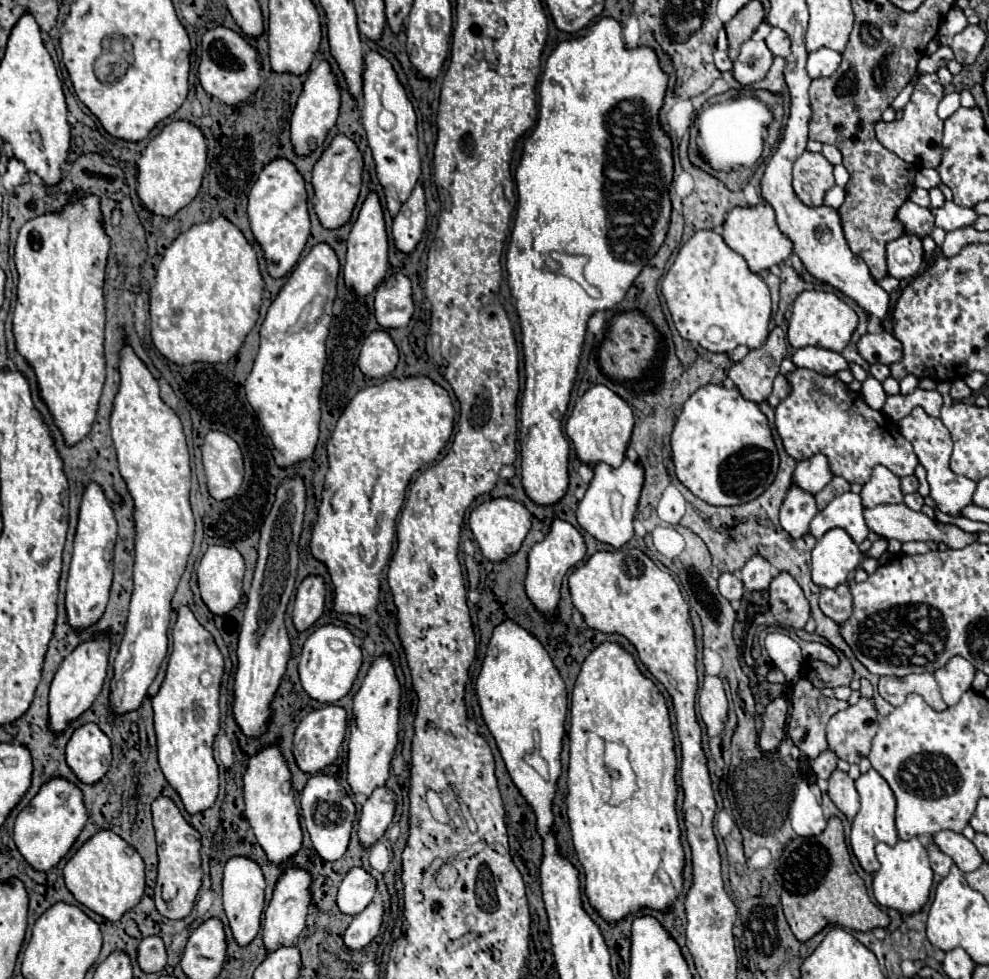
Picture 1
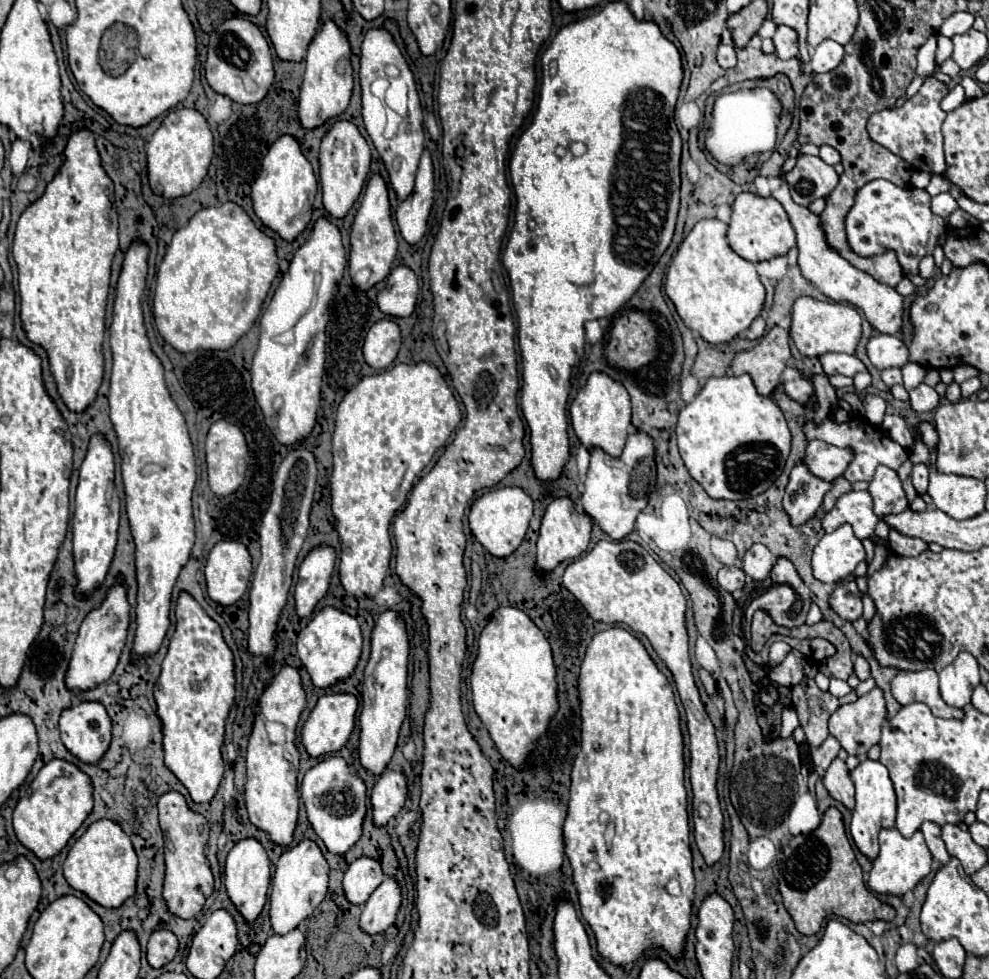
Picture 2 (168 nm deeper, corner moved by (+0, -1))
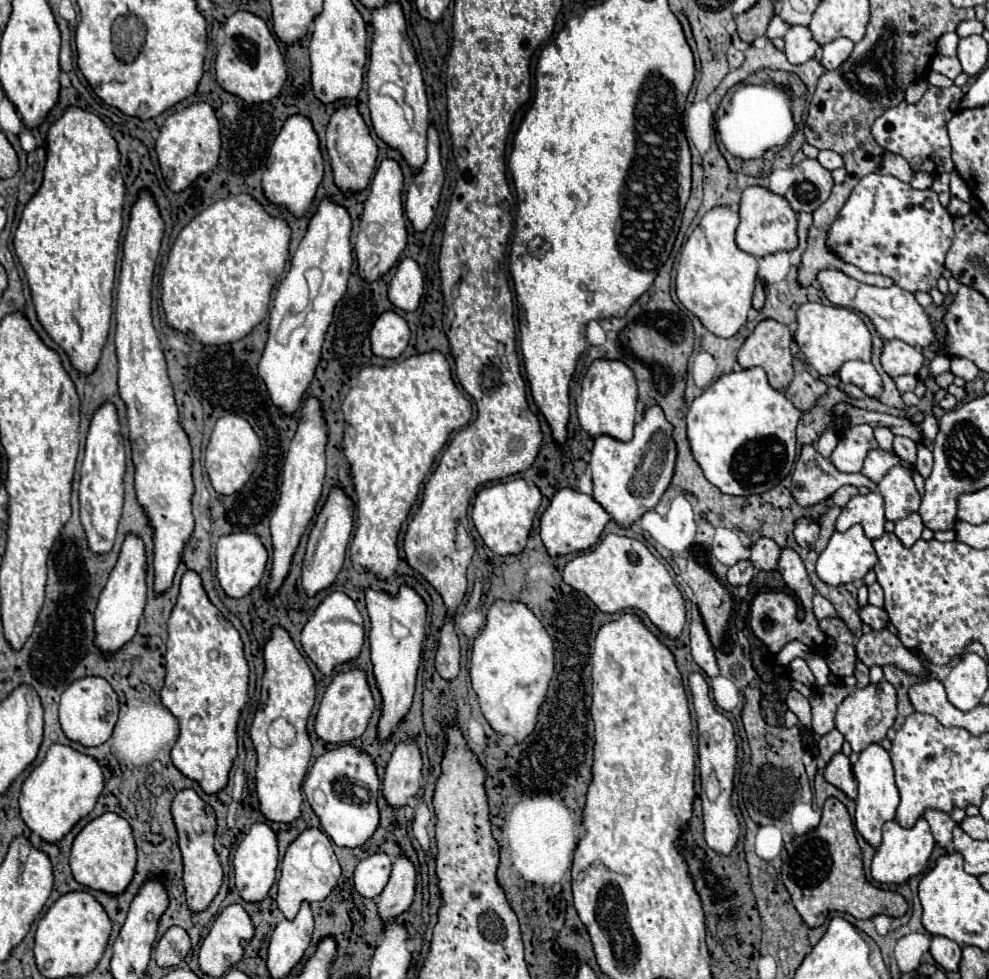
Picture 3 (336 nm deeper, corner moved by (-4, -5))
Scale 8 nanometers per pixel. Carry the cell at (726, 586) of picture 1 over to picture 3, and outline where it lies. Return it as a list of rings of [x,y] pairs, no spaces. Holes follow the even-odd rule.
[[[738,561],[736,565],[732,565],[730,569],[728,569],[728,581],[732,583],[732,585],[748,585],[750,583],[750,579],[754,577],[754,565],[750,563],[750,561]]]

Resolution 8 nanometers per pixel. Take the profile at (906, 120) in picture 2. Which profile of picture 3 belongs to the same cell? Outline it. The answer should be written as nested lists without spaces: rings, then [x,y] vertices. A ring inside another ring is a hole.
[[[952,85],[948,89],[940,89],[940,87],[930,87],[924,97],[916,103],[910,105],[906,101],[902,101],[896,107],[886,109],[872,125],[872,135],[876,139],[878,145],[886,147],[892,153],[902,155],[914,173],[918,171],[926,171],[930,175],[940,175],[940,173],[950,173],[954,171],[954,163],[950,157],[950,139],[948,139],[948,131],[946,125],[952,119],[952,109],[950,103],[962,99],[962,89]]]

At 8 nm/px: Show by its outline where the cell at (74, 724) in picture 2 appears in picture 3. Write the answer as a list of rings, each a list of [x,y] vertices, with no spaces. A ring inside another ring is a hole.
[[[80,677],[72,681],[60,697],[60,725],[62,731],[82,745],[100,745],[104,743],[114,729],[118,719],[118,695],[112,685],[102,677]]]

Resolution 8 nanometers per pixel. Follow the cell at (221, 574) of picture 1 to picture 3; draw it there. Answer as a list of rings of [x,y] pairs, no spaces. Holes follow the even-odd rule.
[[[230,533],[220,537],[216,545],[216,575],[228,597],[248,595],[260,581],[266,571],[268,551],[260,541],[260,535],[254,533]]]

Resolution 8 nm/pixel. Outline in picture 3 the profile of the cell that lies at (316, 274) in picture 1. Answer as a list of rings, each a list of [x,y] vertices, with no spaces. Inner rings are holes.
[[[324,197],[318,203],[316,213],[312,215],[306,235],[300,241],[292,263],[290,263],[290,271],[286,273],[284,281],[278,285],[276,297],[274,297],[274,305],[270,311],[270,339],[264,347],[260,365],[258,365],[258,373],[262,375],[268,391],[270,391],[270,399],[274,405],[278,405],[284,413],[294,413],[300,409],[300,401],[302,395],[306,393],[312,377],[314,377],[314,369],[320,361],[320,347],[324,343],[324,335],[326,329],[332,321],[332,313],[336,303],[342,299],[342,295],[346,293],[346,283],[350,277],[350,269],[352,269],[352,245],[350,245],[350,231],[352,231],[352,219],[346,207],[334,203],[330,197]],[[310,267],[320,267],[324,273],[322,285],[318,295],[312,301],[312,309],[306,313],[304,323],[294,329],[288,337],[288,343],[282,343],[278,339],[278,329],[280,323],[286,319],[288,313],[302,313],[306,311],[308,305],[308,285],[304,279],[304,271]]]

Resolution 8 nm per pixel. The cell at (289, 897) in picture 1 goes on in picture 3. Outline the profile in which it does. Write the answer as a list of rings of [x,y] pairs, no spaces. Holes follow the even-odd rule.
[[[314,827],[304,829],[286,849],[284,861],[282,861],[282,875],[278,881],[278,907],[280,911],[288,917],[294,919],[294,915],[298,913],[298,907],[302,903],[302,899],[314,903],[314,901],[324,901],[330,891],[336,887],[340,877],[340,863],[332,851],[332,843],[330,837]]]

